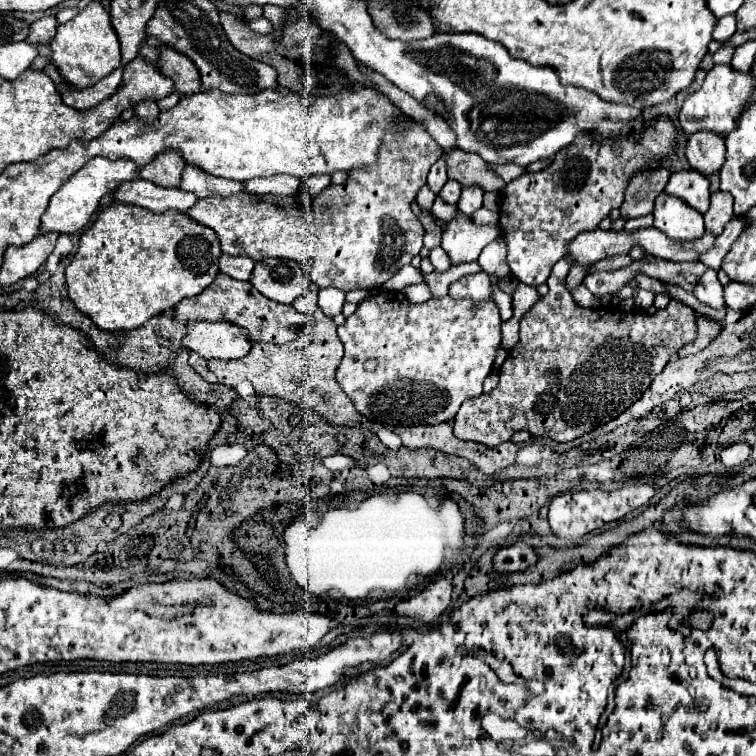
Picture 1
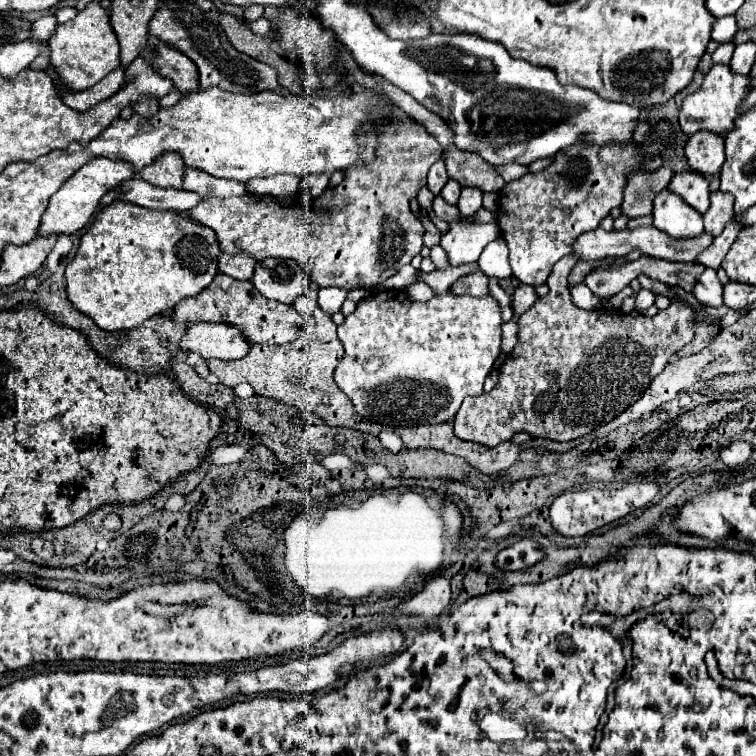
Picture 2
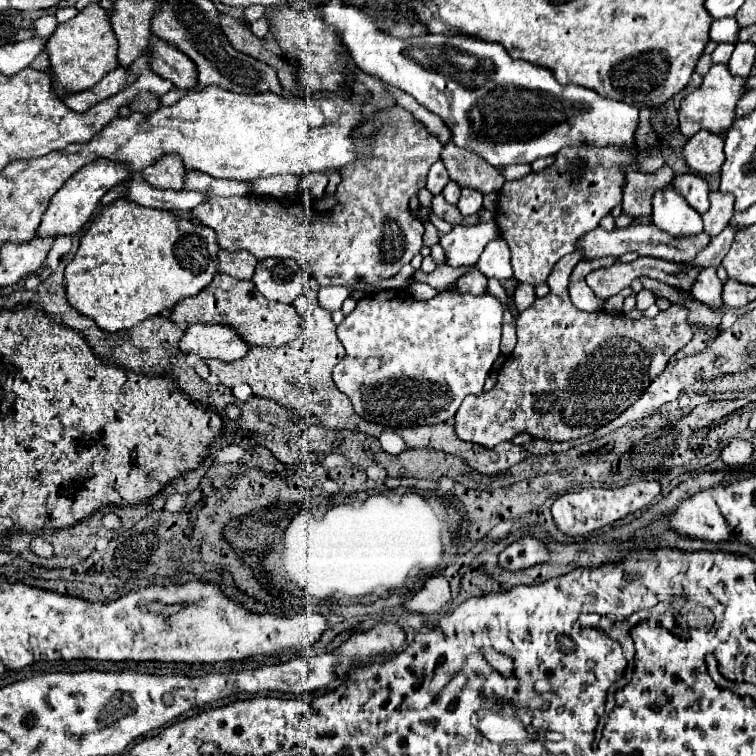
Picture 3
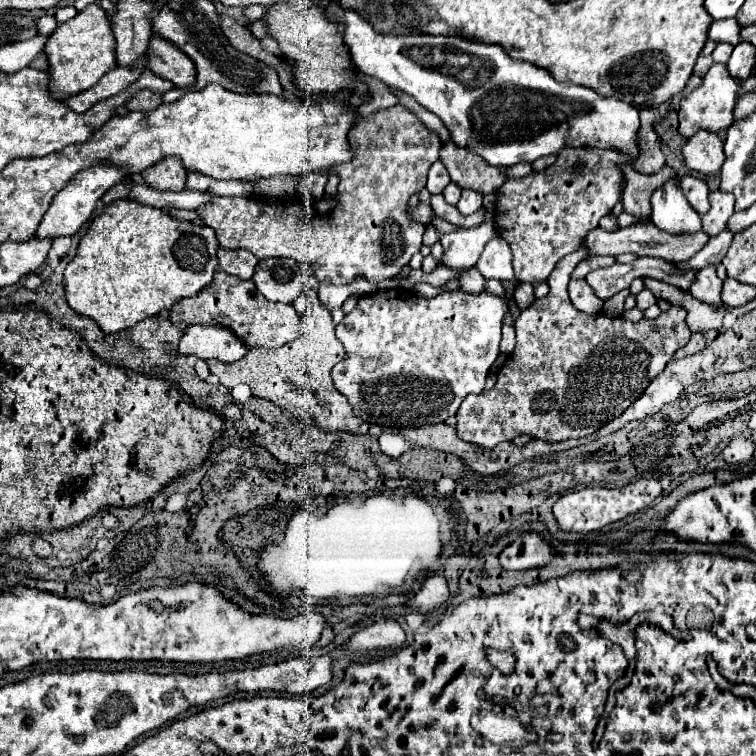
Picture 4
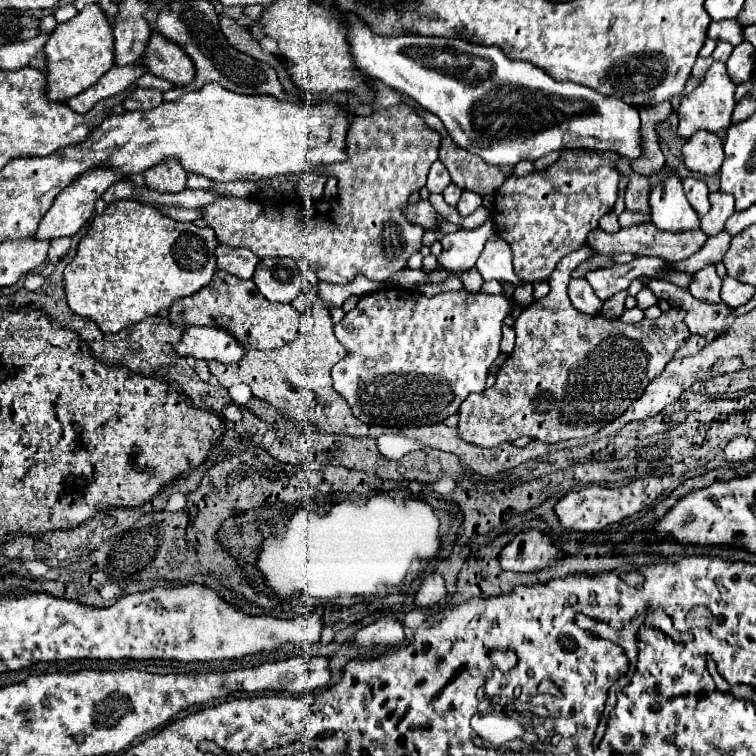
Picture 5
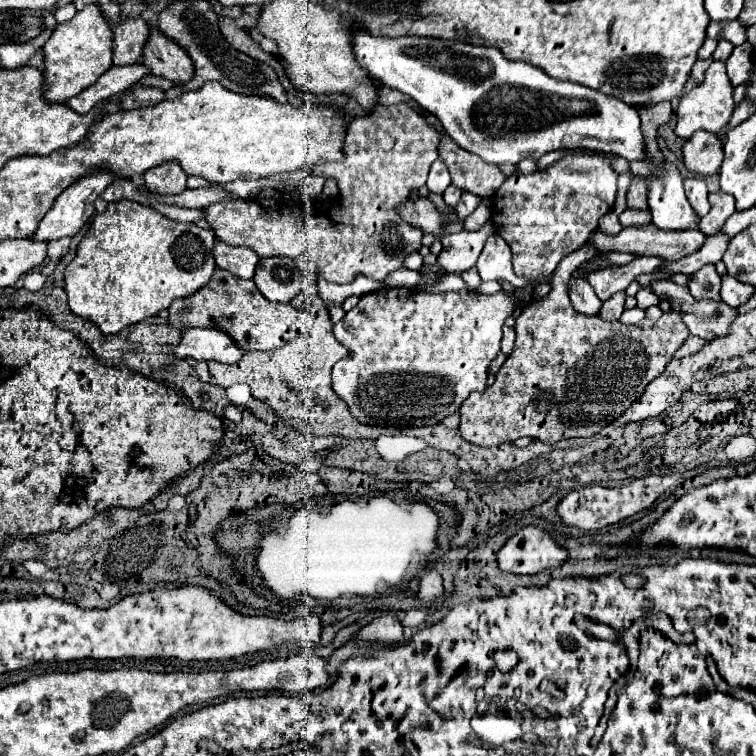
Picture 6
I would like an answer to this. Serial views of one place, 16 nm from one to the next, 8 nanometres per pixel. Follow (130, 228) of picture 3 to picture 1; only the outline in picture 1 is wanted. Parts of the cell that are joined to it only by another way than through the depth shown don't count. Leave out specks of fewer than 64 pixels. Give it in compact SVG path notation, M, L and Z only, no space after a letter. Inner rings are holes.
M112 202L98 212L94 224L82 234L80 248L66 268L68 298L74 306L90 316L102 330L132 330L142 326L148 318L174 308L182 298L200 294L218 274L220 242L212 228L194 222L190 216L178 212L152 212L142 206Z

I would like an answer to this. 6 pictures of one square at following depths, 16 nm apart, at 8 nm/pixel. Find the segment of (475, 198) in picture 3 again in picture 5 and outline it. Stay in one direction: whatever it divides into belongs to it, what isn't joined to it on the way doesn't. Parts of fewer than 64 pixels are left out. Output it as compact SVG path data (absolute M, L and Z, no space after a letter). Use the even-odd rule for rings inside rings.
M462 192L462 198L460 198L456 210L458 210L460 216L468 216L468 214L472 214L480 204L482 204L482 198L480 198L480 196L476 196L476 194L472 194L472 192Z

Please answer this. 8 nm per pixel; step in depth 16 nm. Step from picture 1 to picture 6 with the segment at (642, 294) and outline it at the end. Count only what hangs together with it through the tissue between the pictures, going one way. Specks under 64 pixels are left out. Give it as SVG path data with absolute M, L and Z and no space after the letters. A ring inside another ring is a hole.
M642 288L642 290L638 290L636 300L638 300L638 308L642 308L642 310L660 304L660 298L652 292L652 288Z

